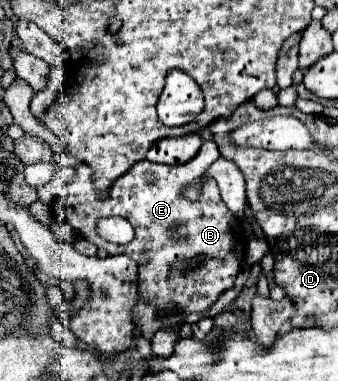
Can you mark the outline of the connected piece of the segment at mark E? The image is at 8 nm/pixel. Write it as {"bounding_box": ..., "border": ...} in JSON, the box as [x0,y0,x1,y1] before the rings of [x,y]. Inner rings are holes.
{"bounding_box":[66,140,240,340],"border":[[[208,140],[202,144],[200,152],[188,162],[188,164],[180,164],[180,166],[170,166],[170,164],[156,164],[156,162],[148,162],[148,160],[142,160],[138,164],[134,164],[130,168],[130,172],[126,172],[124,176],[120,176],[120,180],[114,182],[110,194],[106,200],[100,200],[96,196],[96,190],[94,190],[94,180],[92,180],[92,170],[86,166],[86,164],[76,164],[74,170],[74,180],[68,182],[68,196],[66,196],[66,220],[68,224],[86,240],[94,242],[96,246],[100,248],[106,248],[110,254],[120,254],[124,252],[126,256],[132,256],[132,260],[136,260],[138,264],[138,290],[142,296],[146,296],[152,304],[138,304],[132,312],[134,316],[134,322],[142,328],[142,336],[146,340],[152,340],[152,336],[158,332],[158,328],[172,328],[172,326],[180,326],[186,322],[182,316],[170,316],[170,318],[164,318],[164,320],[158,320],[156,316],[156,308],[164,308],[166,304],[174,308],[178,308],[178,312],[184,312],[184,314],[190,314],[190,312],[204,312],[208,310],[226,290],[230,290],[234,286],[234,280],[240,272],[240,258],[238,256],[182,256],[182,246],[186,244],[184,240],[188,238],[188,232],[186,232],[186,226],[184,222],[188,222],[186,218],[186,212],[182,212],[184,208],[184,186],[188,182],[198,182],[202,180],[202,192],[218,192],[218,186],[216,182],[206,176],[208,168],[212,166],[212,162],[216,162],[220,158],[220,152],[218,152],[218,146],[214,140]],[[108,216],[120,216],[120,218],[126,218],[132,226],[134,226],[134,240],[128,242],[126,246],[116,246],[116,244],[110,244],[106,242],[104,238],[100,238],[96,234],[96,220],[98,218],[108,218]]]}

